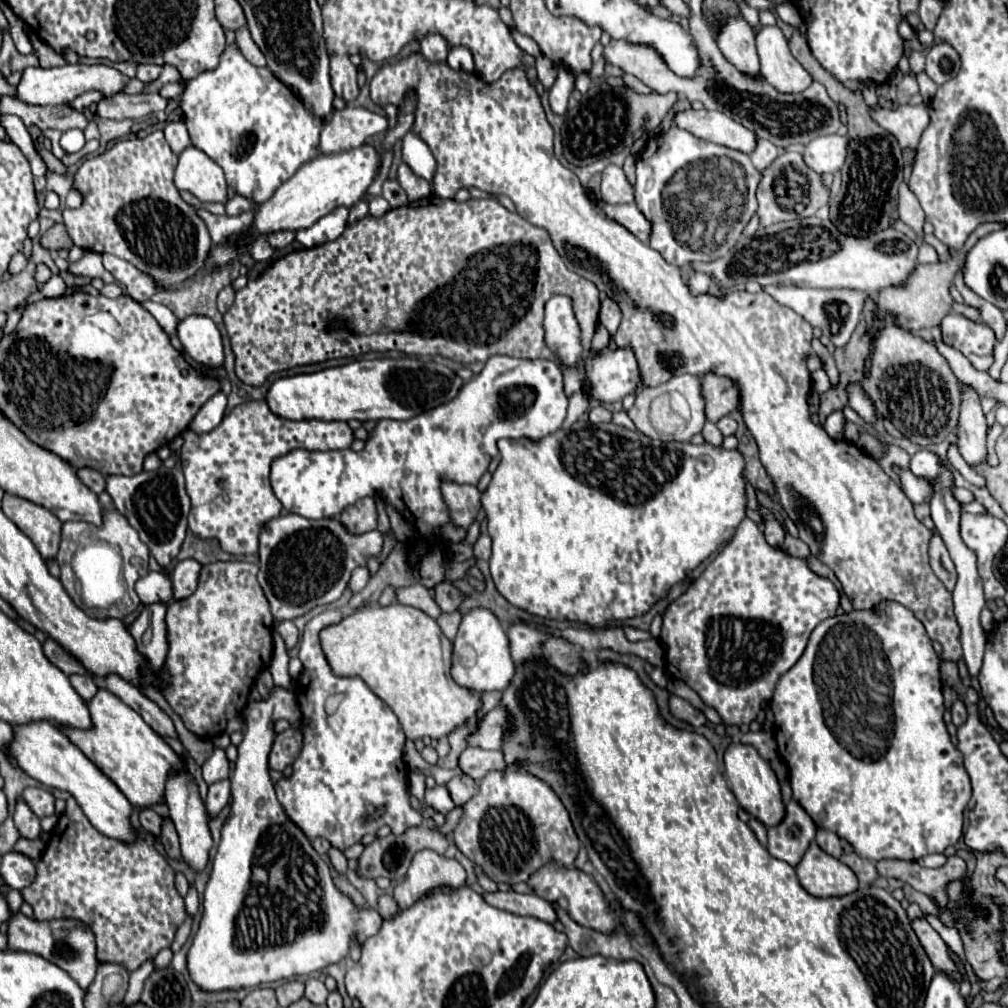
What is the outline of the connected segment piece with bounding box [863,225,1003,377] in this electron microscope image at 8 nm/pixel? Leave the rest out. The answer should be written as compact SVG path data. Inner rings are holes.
M981 225L979 229L975 229L975 233L971 233L971 237L967 239L965 247L963 247L959 253L955 253L955 257L953 257L951 261L939 261L939 263L935 263L935 265L917 265L901 285L885 287L885 289L877 295L877 299L875 299L877 311L875 311L875 315L873 315L871 327L867 329L867 335L869 335L871 345L869 345L869 357L867 357L865 369L863 369L865 377L867 377L869 371L871 371L871 357L873 357L873 349L875 349L875 339L877 339L879 331L881 331L883 325L885 325L883 317L885 317L885 315L887 315L887 317L893 317L895 325L899 325L899 327L905 329L905 331L919 331L919 329L925 329L925 327L937 327L937 325L941 323L941 319L951 311L951 303L953 303L953 301L951 301L951 295L949 295L949 285L951 285L951 281L953 281L955 271L959 271L959 269L963 267L963 253L967 253L967 249L971 249L971 245L973 245L979 237L985 237L987 233L991 233L991 231L999 229L999 227L1003 227L1003 225Z

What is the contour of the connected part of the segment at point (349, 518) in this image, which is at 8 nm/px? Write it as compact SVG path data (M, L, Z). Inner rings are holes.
M373 497L359 499L339 513L339 523L353 535L363 535L377 527L377 509Z

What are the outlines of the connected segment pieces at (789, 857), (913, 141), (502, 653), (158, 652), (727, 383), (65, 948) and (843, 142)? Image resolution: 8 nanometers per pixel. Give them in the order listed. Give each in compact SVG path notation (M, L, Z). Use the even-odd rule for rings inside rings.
M793 799L791 803L787 803L787 817L783 819L783 823L769 829L767 849L775 859L797 867L811 841L815 839L816 829L815 823L799 805L799 801ZM793 827L797 827L797 833L793 833Z
M899 105L897 109L885 109L885 107L875 107L871 109L873 121L889 131L901 145L901 149L911 149L913 153L917 151L919 139L923 131L929 125L929 111L927 105Z
M477 607L477 609L471 609L467 615L463 615L453 645L455 649L453 649L451 675L459 685L473 689L477 693L495 691L495 689L503 691L511 685L515 677L515 663L511 659L509 637L501 621L489 609Z
M153 603L143 607L141 615L129 627L129 633L137 641L137 649L145 655L147 663L159 671L167 655L167 629L165 629L165 603Z
M707 373L703 377L703 397L707 397L705 415L709 421L717 423L721 417L739 409L741 405L741 389L739 385L723 375Z
M17 913L9 917L9 949L13 951L25 951L25 953L35 953L45 957L47 961L59 965L63 971L67 971L81 989L87 989L97 973L97 957L95 957L95 937L87 925L81 921L71 921L71 919L59 919L59 921L35 921L27 919L25 915Z
M821 135L821 137L813 139L811 143L807 143L805 149L803 149L803 161L815 173L835 173L835 171L839 171L845 155L847 155L847 137L839 137L839 135Z

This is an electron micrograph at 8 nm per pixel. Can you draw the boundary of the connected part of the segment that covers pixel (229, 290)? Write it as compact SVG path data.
M231 284L227 285L219 292L217 297L217 308L222 315L224 315L233 304L235 293L236 291L233 289Z

